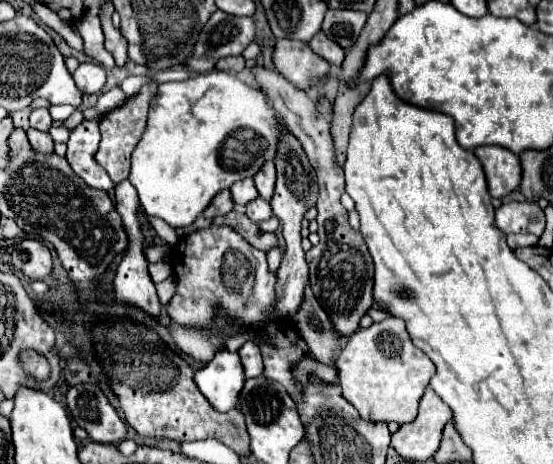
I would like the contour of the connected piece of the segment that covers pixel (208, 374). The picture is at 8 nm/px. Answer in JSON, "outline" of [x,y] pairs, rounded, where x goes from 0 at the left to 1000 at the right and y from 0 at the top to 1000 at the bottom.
{"outline":[[[401,756],[351,804],[351,821],[391,886],[412,890],[430,873],[445,813],[430,761]]]}

